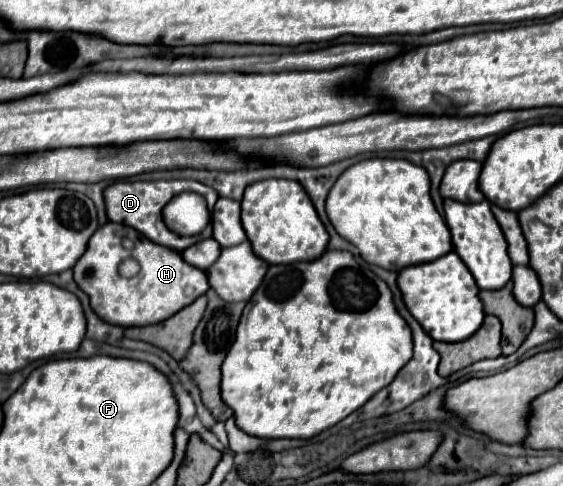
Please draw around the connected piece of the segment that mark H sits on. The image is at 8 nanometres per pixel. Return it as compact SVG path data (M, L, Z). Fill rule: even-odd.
M107 222L95 230L85 254L73 266L73 272L77 286L89 296L97 316L123 328L163 322L209 290L207 274L187 264L179 252L159 246L137 230L115 222ZM123 258L135 258L141 266L139 274L131 280L121 278L117 272Z

